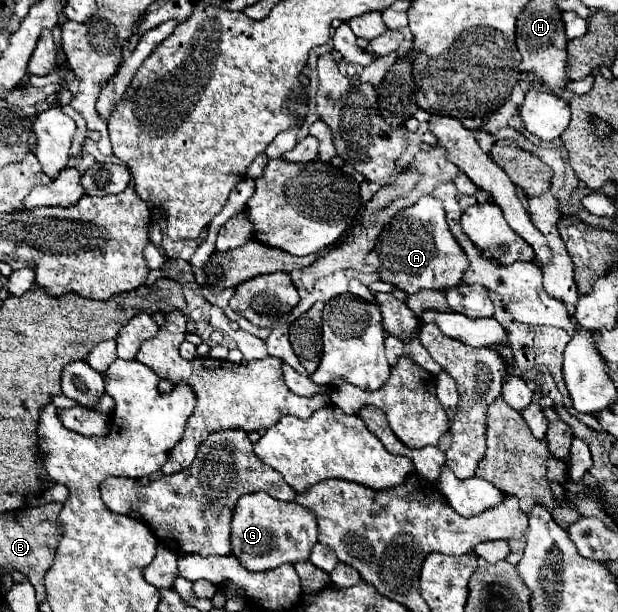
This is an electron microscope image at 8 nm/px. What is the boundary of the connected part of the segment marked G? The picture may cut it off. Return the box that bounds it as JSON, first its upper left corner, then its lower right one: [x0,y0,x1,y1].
[231,492,317,570]

